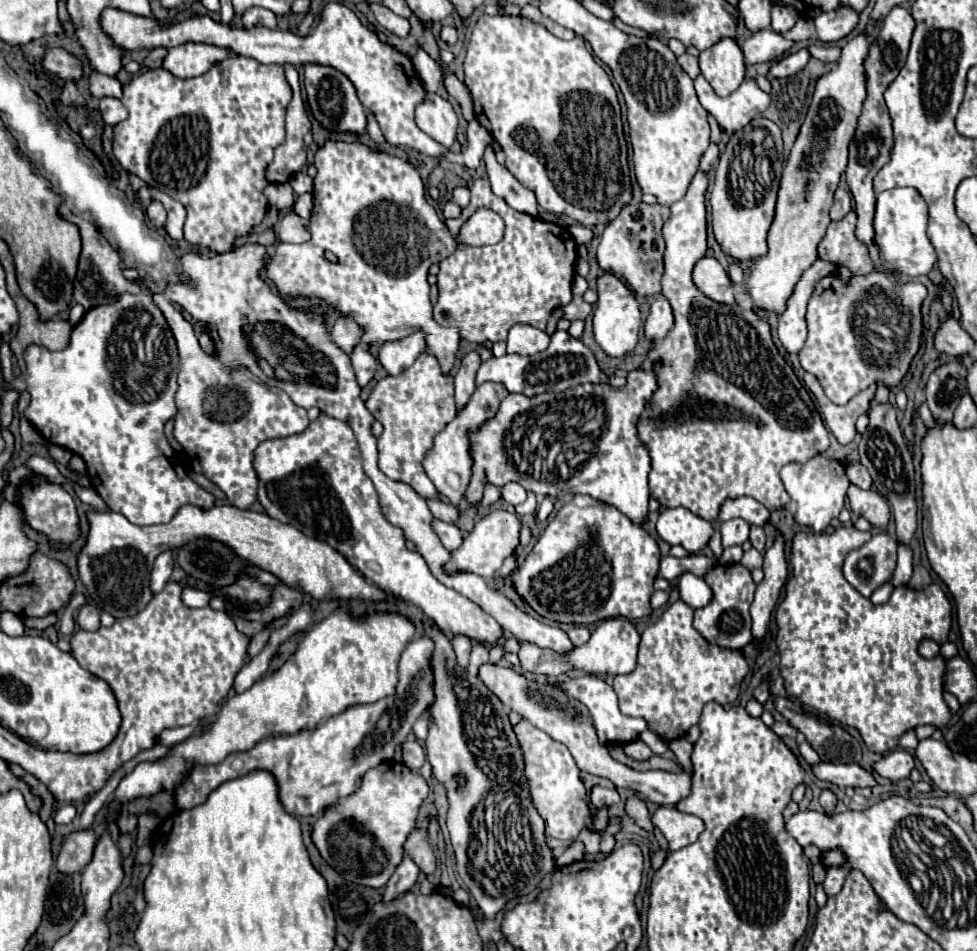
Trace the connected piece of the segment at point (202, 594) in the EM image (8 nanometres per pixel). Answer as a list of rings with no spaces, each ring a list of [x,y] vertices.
[[[191,587],[183,589],[183,603],[187,607],[205,607],[209,603],[209,599],[211,599],[211,595],[207,591],[191,589]]]

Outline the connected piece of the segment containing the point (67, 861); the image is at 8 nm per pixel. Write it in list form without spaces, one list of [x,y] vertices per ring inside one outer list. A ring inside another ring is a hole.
[[[91,827],[65,835],[61,843],[61,851],[55,859],[57,871],[67,875],[81,871],[91,861],[97,839],[99,839],[99,833]]]

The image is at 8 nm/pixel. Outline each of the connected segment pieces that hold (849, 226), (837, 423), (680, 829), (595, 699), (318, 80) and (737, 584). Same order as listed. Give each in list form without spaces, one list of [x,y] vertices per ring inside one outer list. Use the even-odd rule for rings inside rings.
[[[851,211],[845,219],[833,221],[819,243],[819,257],[835,265],[845,265],[851,273],[865,275],[873,271],[873,261],[867,253],[867,247],[855,237],[855,213]]]
[[[807,375],[803,377],[803,383],[805,387],[815,395],[817,403],[819,403],[819,413],[823,417],[823,423],[825,427],[835,435],[835,439],[841,443],[841,445],[847,445],[853,441],[855,437],[855,421],[861,413],[865,413],[869,409],[869,401],[873,399],[875,395],[875,389],[877,387],[869,387],[865,391],[861,391],[859,395],[855,395],[847,405],[839,407],[835,403],[831,403],[827,399],[827,395],[823,393],[823,389],[819,387],[819,381],[813,377],[813,375]]]
[[[659,807],[653,815],[653,825],[665,835],[671,853],[695,843],[699,833],[705,831],[705,823],[697,815],[681,813],[677,807]]]
[[[581,675],[581,677],[575,677],[575,679],[563,681],[563,683],[559,683],[559,685],[557,685],[557,683],[551,683],[551,685],[553,685],[553,687],[559,687],[567,697],[581,701],[581,703],[587,707],[587,711],[589,711],[589,715],[591,715],[591,719],[593,719],[593,727],[595,727],[595,731],[597,731],[597,737],[599,737],[599,743],[601,743],[601,745],[611,745],[611,743],[615,743],[615,745],[625,745],[625,743],[631,743],[631,741],[639,739],[639,735],[641,735],[645,729],[649,729],[649,723],[647,723],[645,719],[627,717],[627,715],[623,715],[623,713],[619,711],[617,695],[615,695],[613,687],[611,687],[607,681],[603,681],[601,677],[597,677],[597,675]]]
[[[305,65],[305,91],[311,113],[323,129],[337,133],[355,133],[357,137],[365,135],[367,113],[359,103],[359,97],[355,95],[355,87],[351,87],[351,81],[345,75],[339,75],[339,71],[335,71],[333,67]]]
[[[715,565],[711,571],[707,571],[703,575],[705,583],[711,587],[713,597],[711,603],[695,609],[695,619],[693,619],[693,627],[709,641],[715,643],[723,649],[731,649],[731,651],[741,651],[745,645],[751,643],[751,615],[749,615],[749,605],[753,601],[753,593],[755,593],[755,583],[751,579],[749,569],[745,569],[743,565]]]

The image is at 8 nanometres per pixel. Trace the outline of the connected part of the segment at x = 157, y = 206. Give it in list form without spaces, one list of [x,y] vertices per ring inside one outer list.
[[[151,201],[151,205],[147,207],[147,217],[149,217],[149,221],[153,221],[155,227],[161,229],[167,221],[167,211],[159,201]]]

